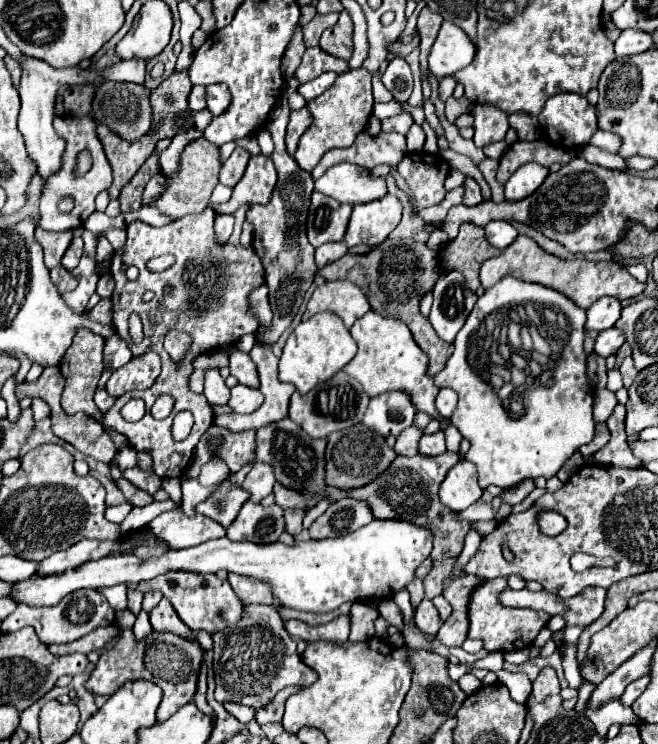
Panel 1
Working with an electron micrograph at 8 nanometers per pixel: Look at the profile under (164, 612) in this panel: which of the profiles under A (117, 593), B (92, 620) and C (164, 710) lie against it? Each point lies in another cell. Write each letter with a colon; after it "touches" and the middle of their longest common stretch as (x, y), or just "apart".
A: apart
B: apart
C: touches (174, 634)

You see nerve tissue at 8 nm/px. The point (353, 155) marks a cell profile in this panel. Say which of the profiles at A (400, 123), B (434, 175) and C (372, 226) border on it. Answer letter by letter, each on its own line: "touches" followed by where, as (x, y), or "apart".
A: touches (394, 132)
B: touches (402, 158)
C: apart

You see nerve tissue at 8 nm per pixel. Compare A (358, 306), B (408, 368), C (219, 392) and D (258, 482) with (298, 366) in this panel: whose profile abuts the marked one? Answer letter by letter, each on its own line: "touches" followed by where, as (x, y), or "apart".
A: touches (333, 314)
B: touches (356, 345)
C: apart
D: apart

